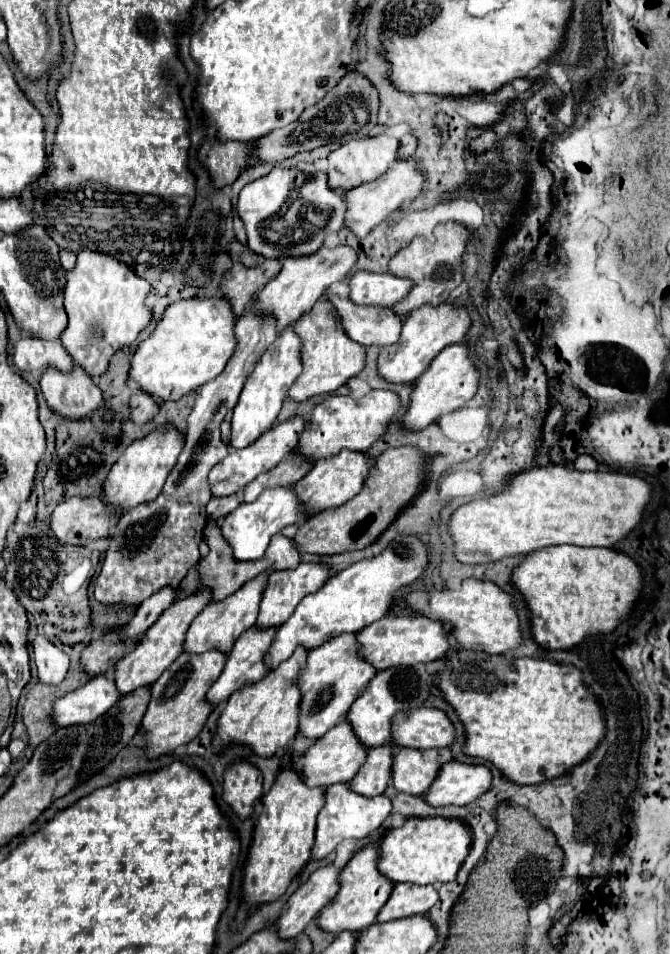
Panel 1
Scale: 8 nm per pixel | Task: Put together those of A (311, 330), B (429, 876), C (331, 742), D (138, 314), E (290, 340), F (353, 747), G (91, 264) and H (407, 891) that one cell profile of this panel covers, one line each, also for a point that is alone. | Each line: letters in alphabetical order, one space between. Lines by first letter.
A
B
C F
D G
E
H

